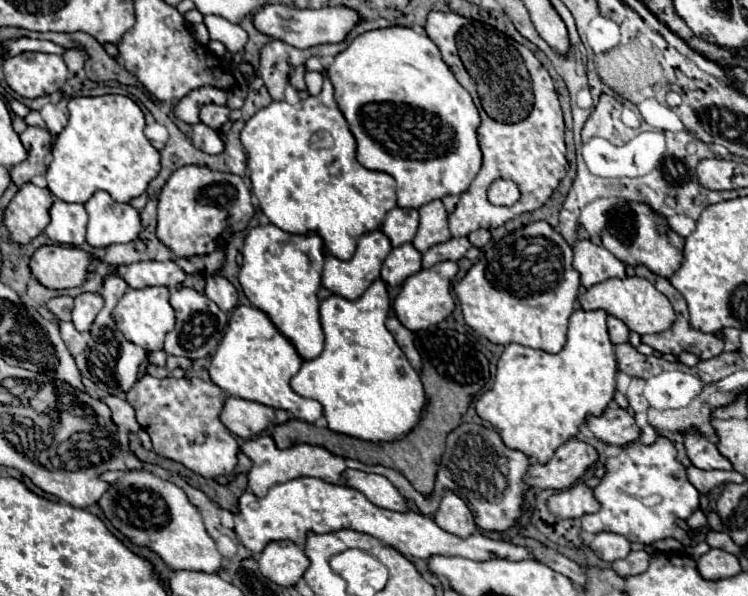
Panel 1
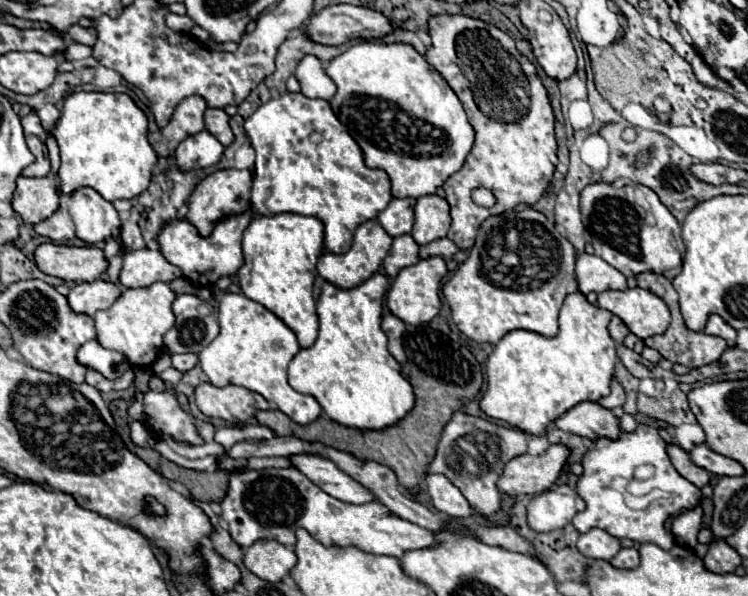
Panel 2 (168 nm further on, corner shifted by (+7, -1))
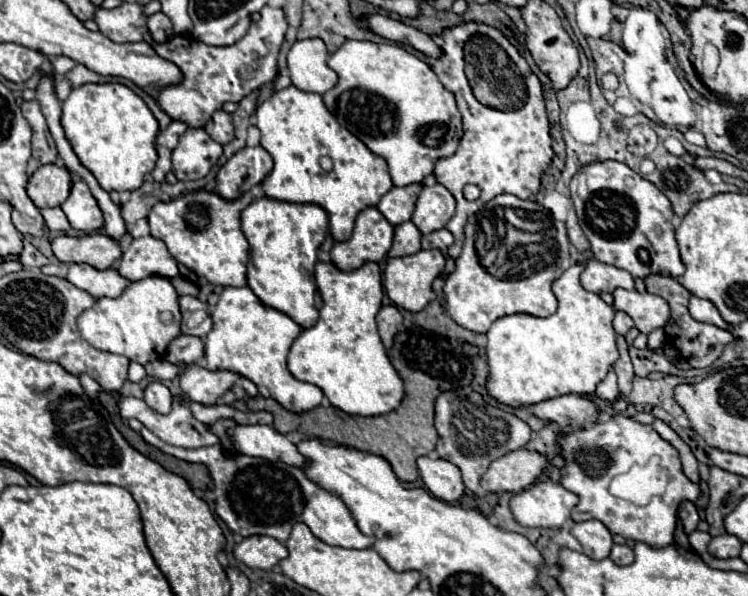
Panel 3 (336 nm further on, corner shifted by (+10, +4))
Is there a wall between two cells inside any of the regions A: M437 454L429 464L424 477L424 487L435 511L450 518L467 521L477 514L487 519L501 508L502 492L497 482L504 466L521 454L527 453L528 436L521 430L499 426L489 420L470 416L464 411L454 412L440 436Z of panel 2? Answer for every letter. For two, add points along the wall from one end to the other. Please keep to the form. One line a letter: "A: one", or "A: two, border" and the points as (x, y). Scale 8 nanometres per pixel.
A: two, border (426, 474), (440, 473), (444, 475), (468, 502), (473, 515)

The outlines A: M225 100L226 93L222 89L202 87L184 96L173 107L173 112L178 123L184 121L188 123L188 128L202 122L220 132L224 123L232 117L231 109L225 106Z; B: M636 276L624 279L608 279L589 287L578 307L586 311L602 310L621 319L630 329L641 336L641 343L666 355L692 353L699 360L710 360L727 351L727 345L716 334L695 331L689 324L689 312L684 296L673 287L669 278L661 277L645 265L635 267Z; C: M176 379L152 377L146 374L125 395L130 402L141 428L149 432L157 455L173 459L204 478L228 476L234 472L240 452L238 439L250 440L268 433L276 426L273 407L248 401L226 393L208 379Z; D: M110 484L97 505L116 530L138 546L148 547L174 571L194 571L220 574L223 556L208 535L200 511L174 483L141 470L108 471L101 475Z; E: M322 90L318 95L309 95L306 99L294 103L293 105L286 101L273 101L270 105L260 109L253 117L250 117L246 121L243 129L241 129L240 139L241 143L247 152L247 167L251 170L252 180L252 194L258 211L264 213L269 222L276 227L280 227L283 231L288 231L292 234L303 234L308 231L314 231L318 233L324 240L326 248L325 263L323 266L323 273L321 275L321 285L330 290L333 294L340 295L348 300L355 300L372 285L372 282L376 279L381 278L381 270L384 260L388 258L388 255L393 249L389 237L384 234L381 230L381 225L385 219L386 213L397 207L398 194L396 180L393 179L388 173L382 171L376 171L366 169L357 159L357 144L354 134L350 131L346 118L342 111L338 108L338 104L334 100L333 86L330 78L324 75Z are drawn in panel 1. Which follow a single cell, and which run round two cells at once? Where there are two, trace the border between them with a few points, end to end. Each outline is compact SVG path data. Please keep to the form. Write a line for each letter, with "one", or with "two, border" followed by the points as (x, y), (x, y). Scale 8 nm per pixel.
A: two, border (224, 106), (213, 103), (205, 104), (198, 113), (201, 121)
B: two, border (636, 276), (649, 280), (670, 301), (675, 315), (669, 328), (641, 336)
C: two, border (227, 396), (222, 402), (218, 413), (219, 420), (237, 439)
D: one
E: two, border (380, 228), (366, 232), (357, 241), (355, 250), (346, 260), (326, 253)

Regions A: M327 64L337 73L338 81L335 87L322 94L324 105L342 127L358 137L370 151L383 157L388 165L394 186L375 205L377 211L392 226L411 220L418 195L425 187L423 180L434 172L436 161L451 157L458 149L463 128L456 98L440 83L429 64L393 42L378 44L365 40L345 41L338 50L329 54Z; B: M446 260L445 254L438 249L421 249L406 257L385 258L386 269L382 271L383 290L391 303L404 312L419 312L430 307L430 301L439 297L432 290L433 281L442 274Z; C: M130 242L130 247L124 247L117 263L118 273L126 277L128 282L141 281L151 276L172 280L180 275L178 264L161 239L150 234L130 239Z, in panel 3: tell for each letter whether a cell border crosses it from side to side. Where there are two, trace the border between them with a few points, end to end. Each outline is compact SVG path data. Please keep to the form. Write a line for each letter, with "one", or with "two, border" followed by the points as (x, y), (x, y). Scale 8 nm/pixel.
A: two, border (422, 183), (412, 182), (404, 186), (394, 186)
B: one
C: one

